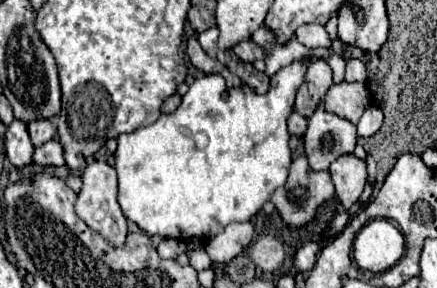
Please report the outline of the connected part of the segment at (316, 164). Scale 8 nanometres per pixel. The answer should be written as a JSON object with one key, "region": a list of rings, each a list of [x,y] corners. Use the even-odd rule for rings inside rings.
{"region":[[[318,107],[308,119],[304,133],[304,151],[312,171],[326,171],[332,161],[354,153],[358,135],[356,125]]]}

